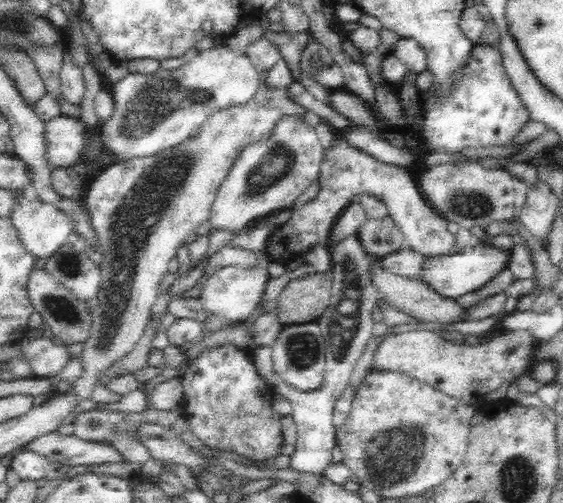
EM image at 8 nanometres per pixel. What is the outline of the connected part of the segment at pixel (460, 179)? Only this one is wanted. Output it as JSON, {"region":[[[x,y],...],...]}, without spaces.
{"region":[[[479,163],[435,165],[425,170],[418,183],[429,202],[447,217],[454,227],[463,226],[467,229],[474,225],[481,227],[485,222],[506,220],[513,214],[519,214],[526,198],[528,184],[525,178],[521,178],[517,174],[509,173],[506,170],[497,169],[495,171],[492,168],[484,168]]]}

